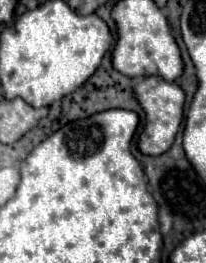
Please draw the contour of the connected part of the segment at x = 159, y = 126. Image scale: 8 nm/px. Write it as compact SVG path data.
M143 77L143 79L135 81L133 93L135 93L137 103L145 111L145 123L143 123L143 131L139 133L137 149L145 155L161 155L171 147L171 143L179 131L179 125L183 119L185 95L179 85L163 81L161 77Z

